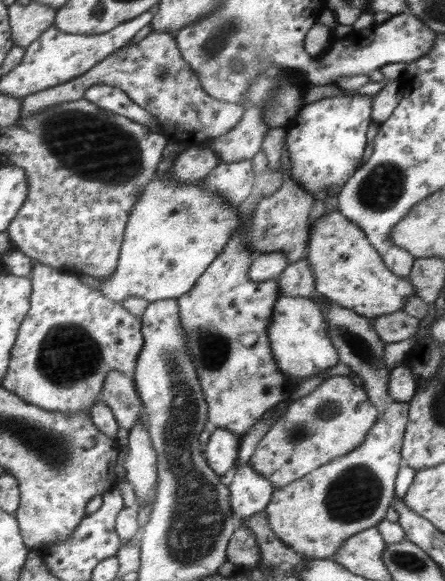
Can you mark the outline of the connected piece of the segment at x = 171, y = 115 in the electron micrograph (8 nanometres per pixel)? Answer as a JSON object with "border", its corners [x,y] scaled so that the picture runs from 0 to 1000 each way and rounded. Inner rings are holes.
{"border":[[[342,53],[326,67],[236,98],[187,131],[52,169],[47,203],[79,200],[83,193],[97,193],[119,181],[187,172],[209,146],[240,143],[272,153],[306,181],[346,198],[375,244],[420,255],[503,234],[537,212],[551,191],[537,179],[494,174],[461,160],[443,127],[411,103],[391,59]]]}

